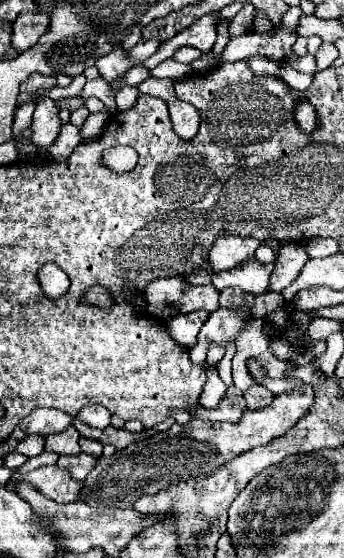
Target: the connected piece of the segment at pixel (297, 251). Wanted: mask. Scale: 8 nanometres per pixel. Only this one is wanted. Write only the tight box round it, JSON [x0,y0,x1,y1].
[270,243,308,291]

